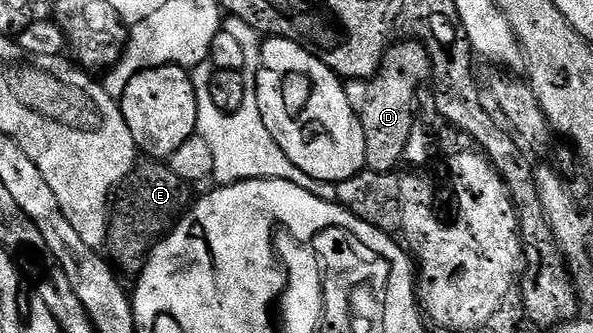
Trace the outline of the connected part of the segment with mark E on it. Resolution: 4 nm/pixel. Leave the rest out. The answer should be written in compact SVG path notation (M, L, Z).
M145 160L133 167L112 199L104 245L104 249L109 250L108 261L122 275L140 275L154 246L180 222L189 209L189 190L190 183L179 180L179 176L175 176L175 172L171 172L164 161Z

